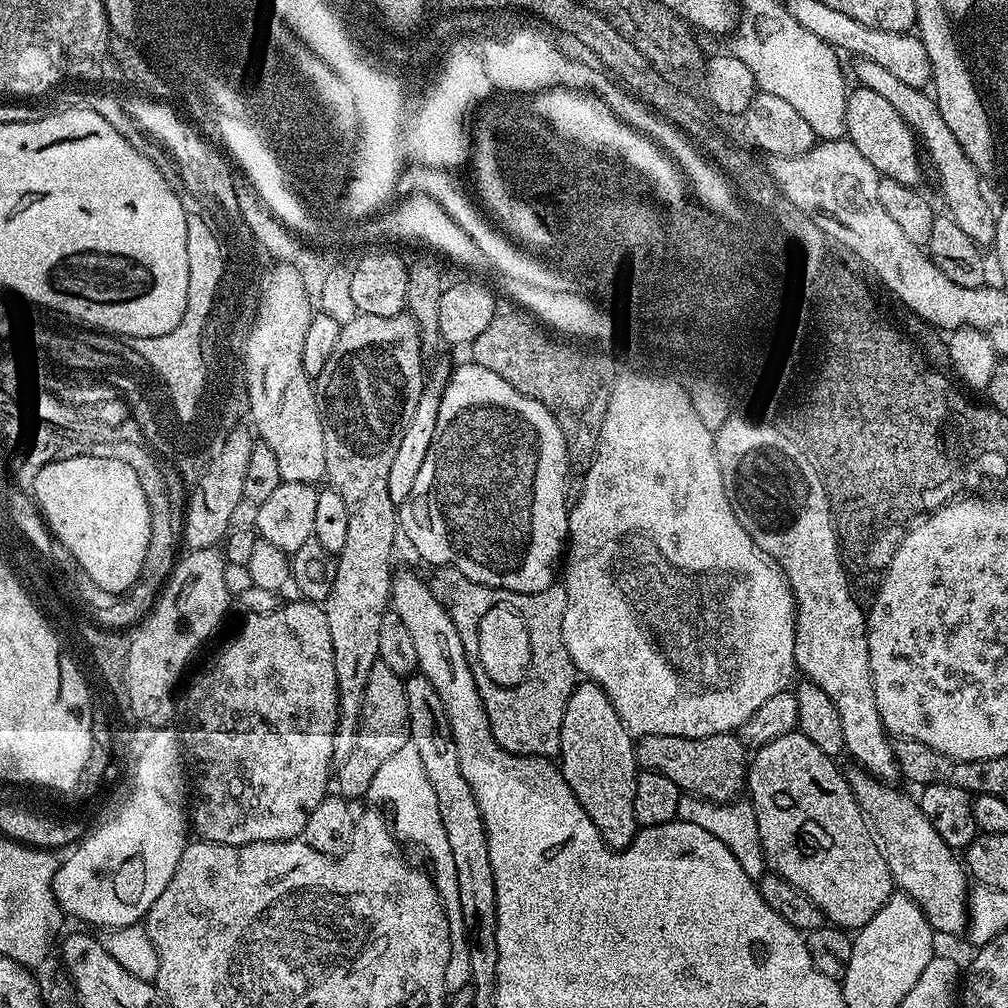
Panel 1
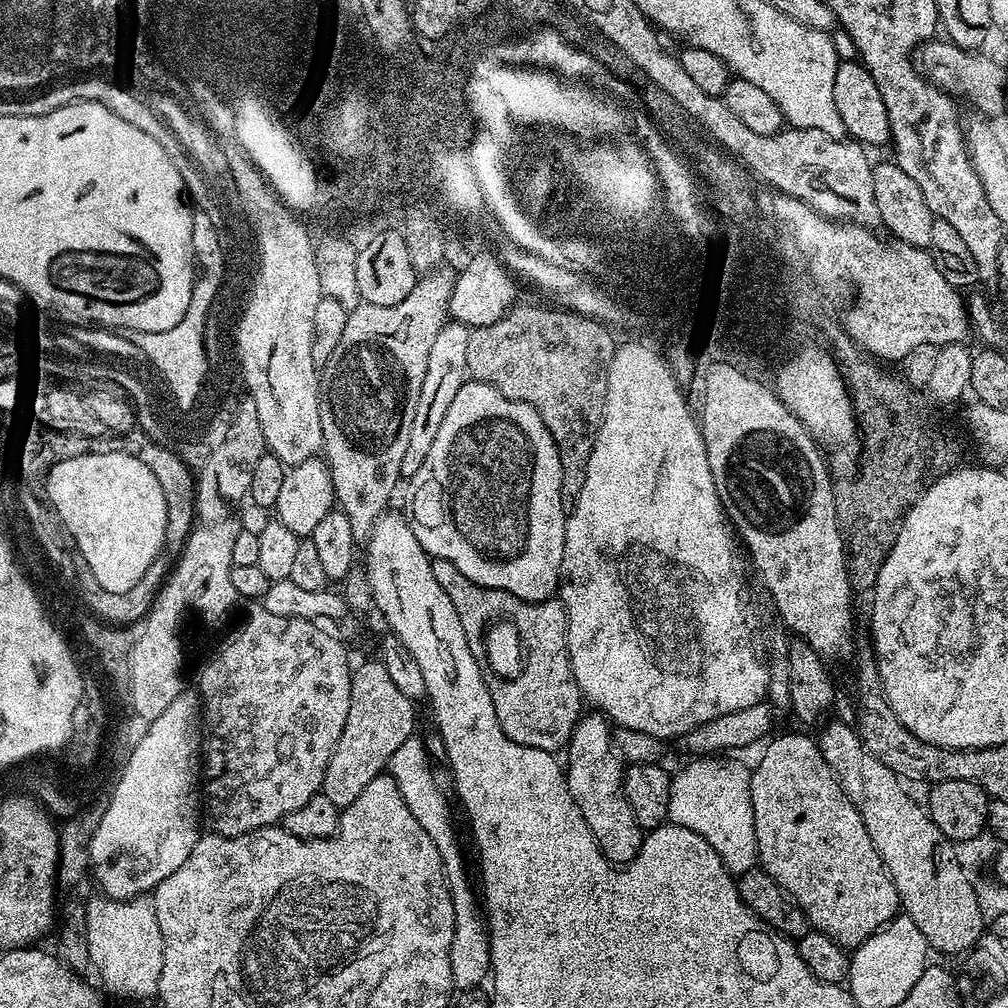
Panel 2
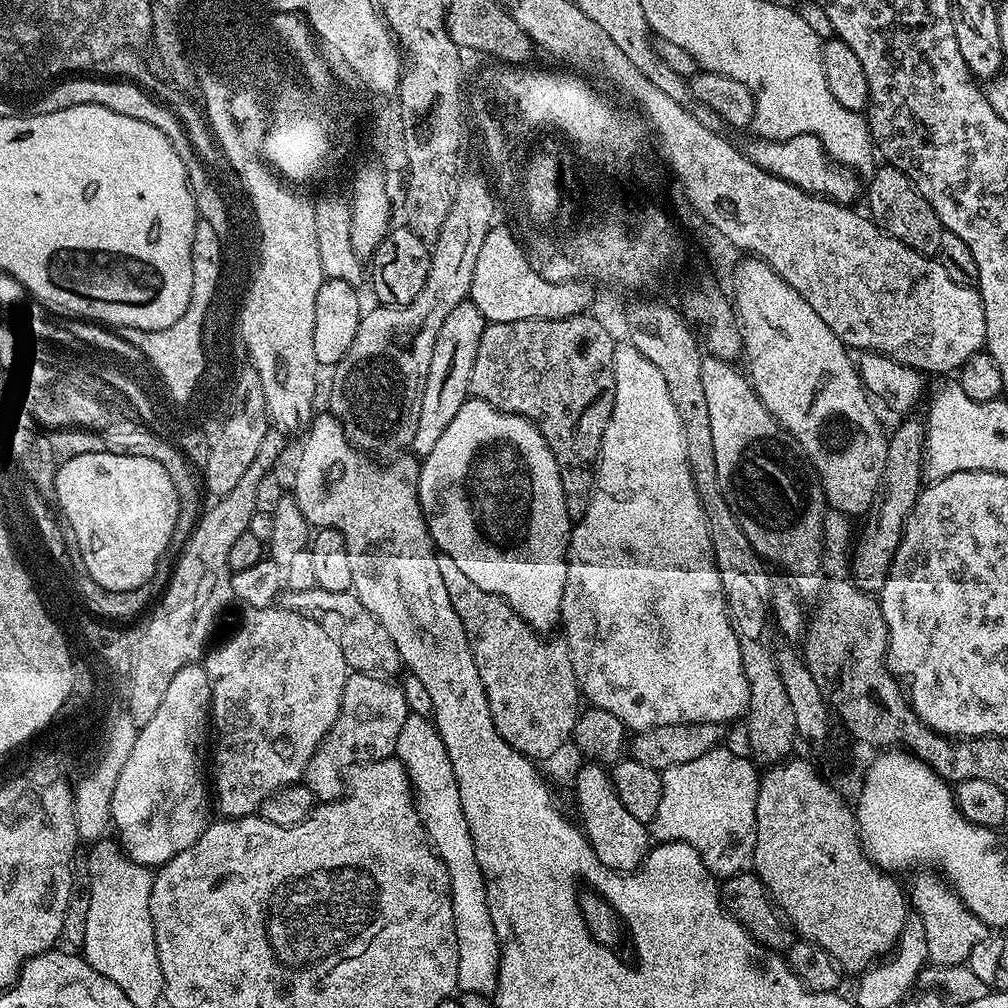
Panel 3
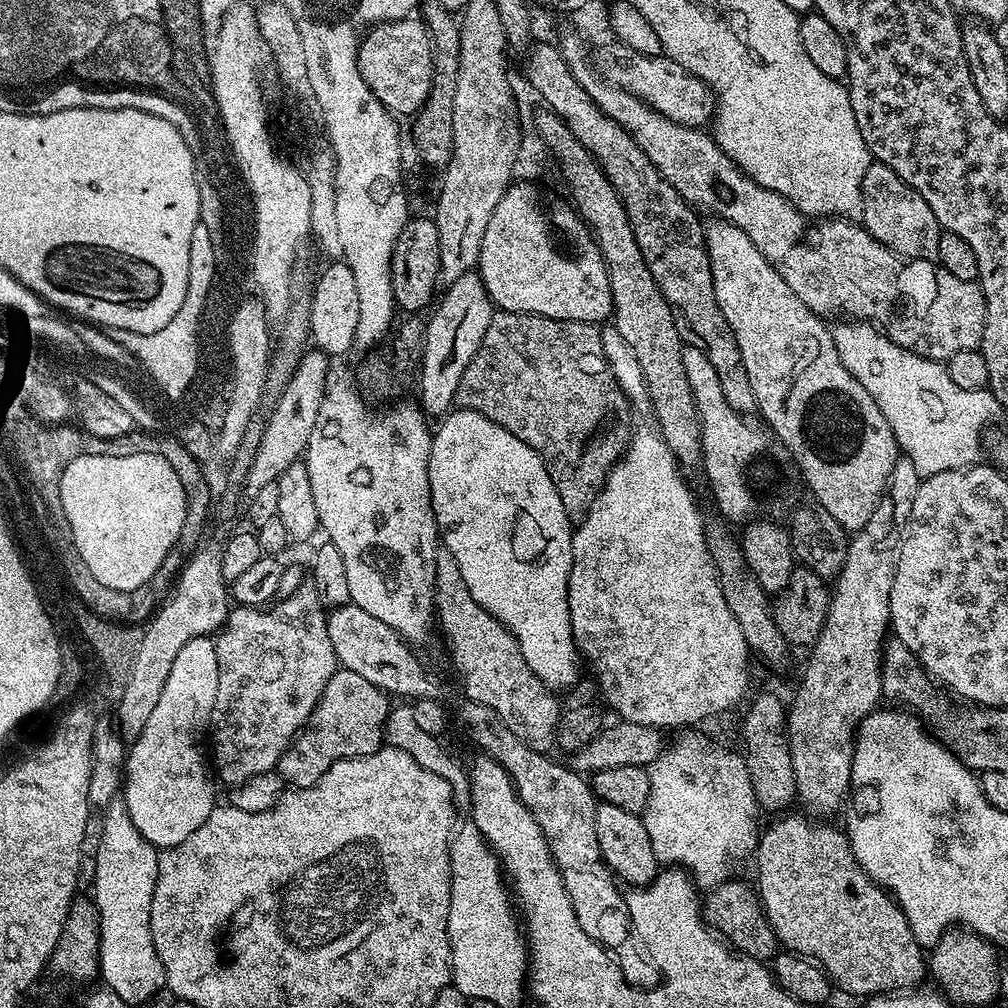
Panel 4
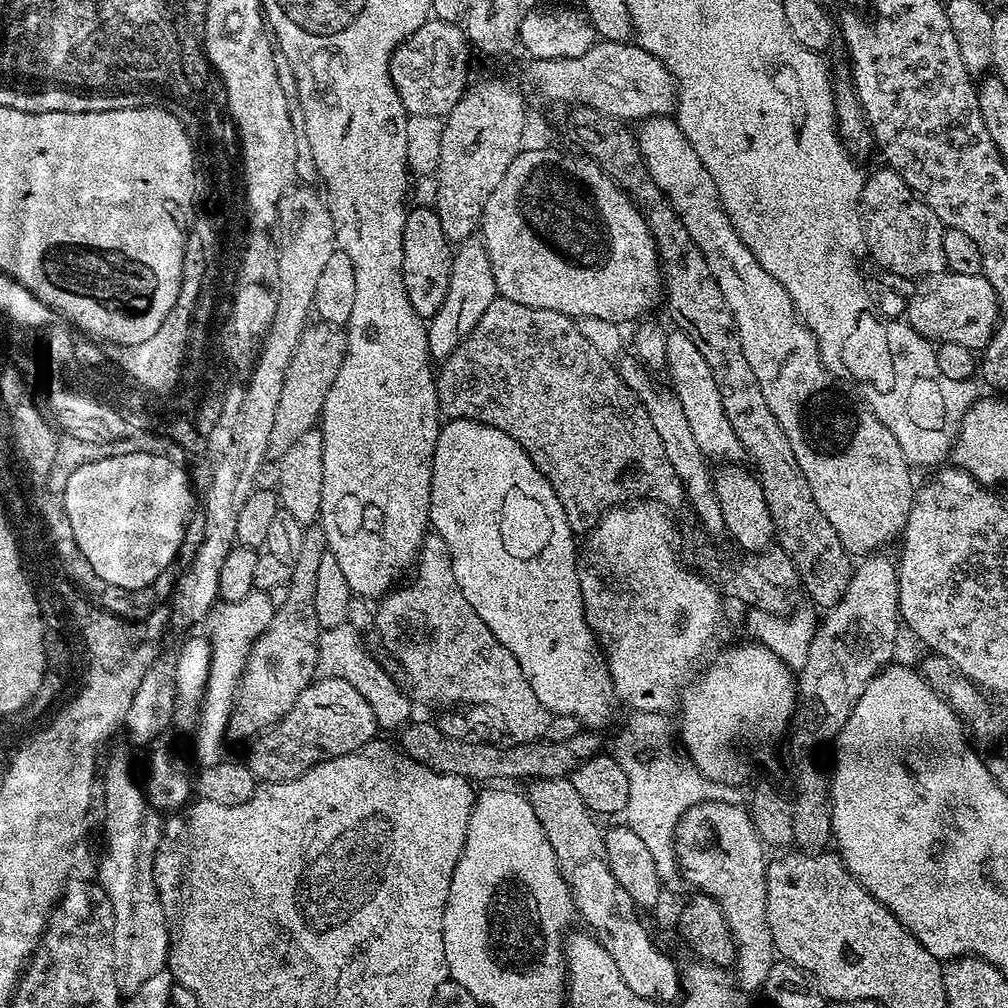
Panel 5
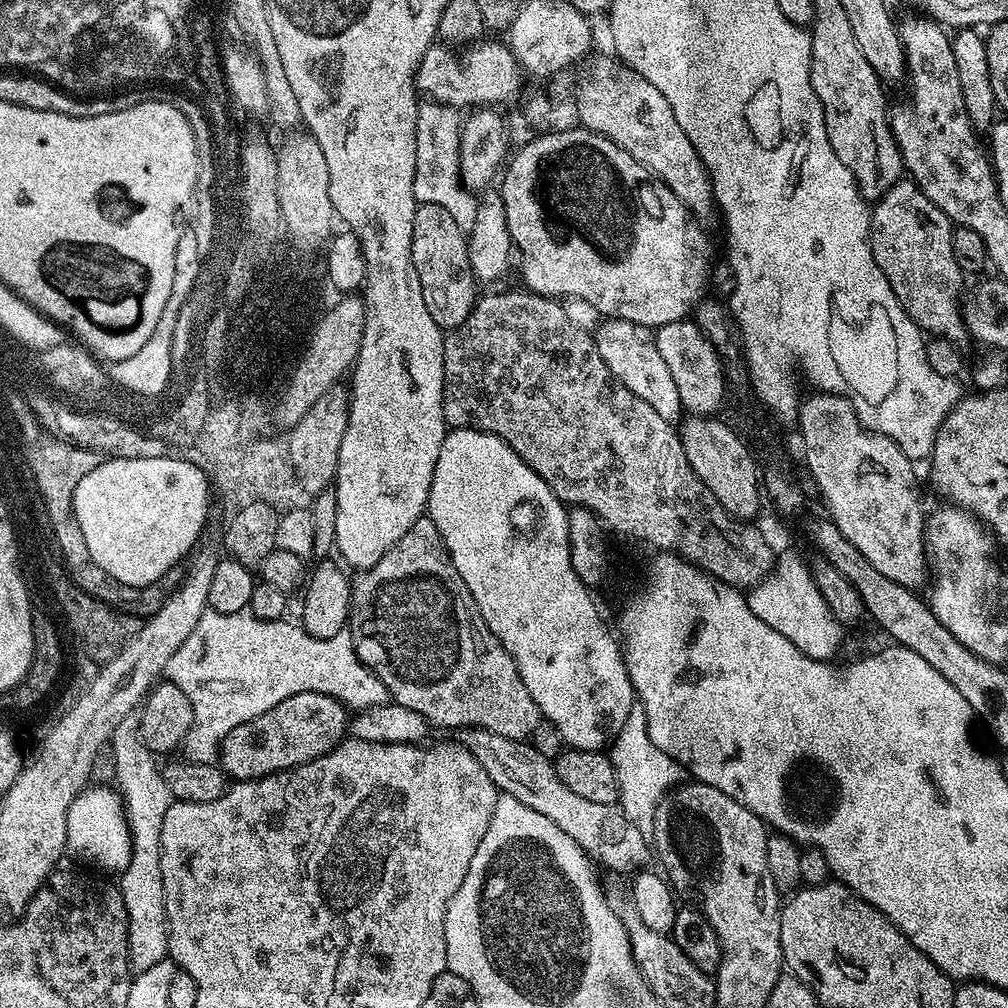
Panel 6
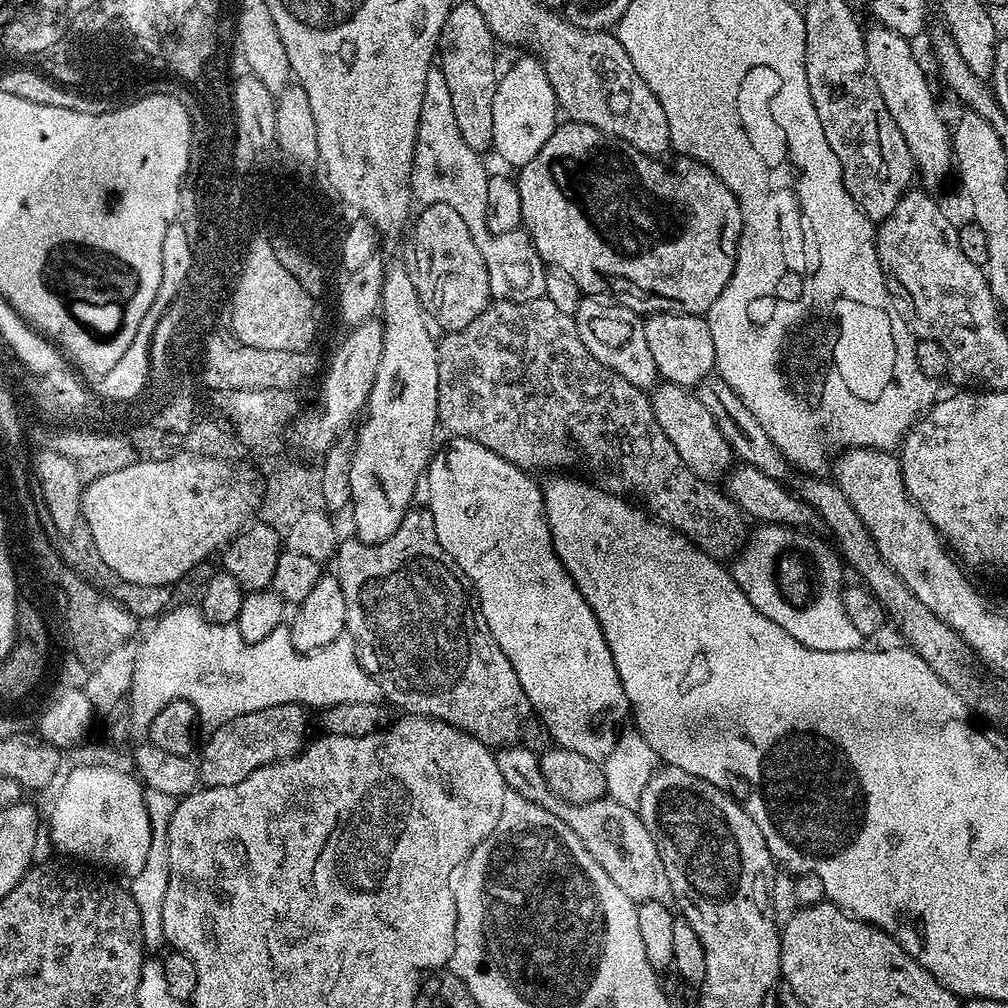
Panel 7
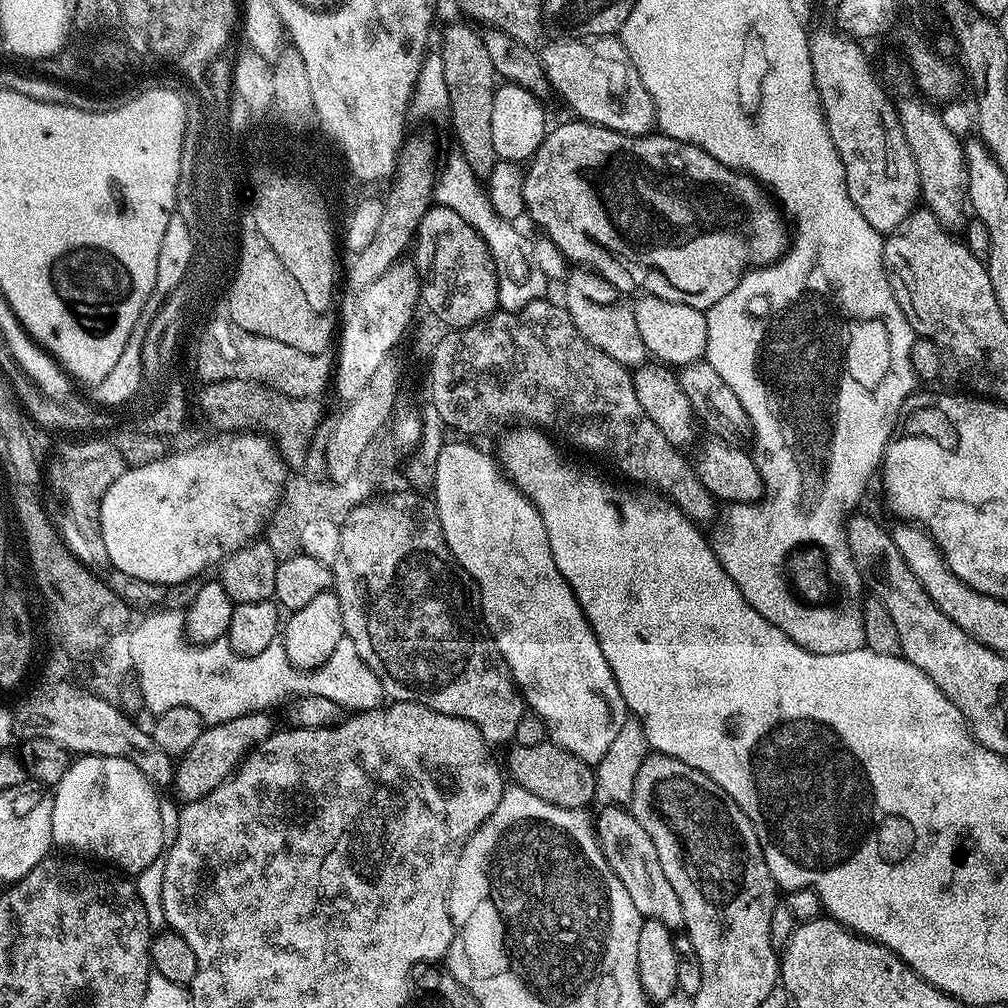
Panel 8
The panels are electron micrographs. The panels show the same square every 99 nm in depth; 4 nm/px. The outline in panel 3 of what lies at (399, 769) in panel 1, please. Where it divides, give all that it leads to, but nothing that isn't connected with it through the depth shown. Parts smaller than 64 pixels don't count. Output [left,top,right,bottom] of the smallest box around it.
[395,715,500,996]

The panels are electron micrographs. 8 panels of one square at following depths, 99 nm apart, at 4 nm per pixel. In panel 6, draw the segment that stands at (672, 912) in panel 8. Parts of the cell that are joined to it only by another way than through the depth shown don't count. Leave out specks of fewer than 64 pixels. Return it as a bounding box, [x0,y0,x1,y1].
[458,728,650,873]

